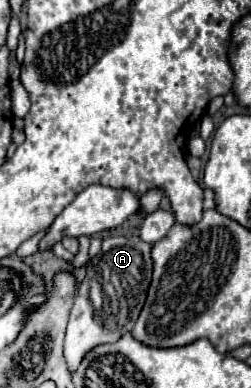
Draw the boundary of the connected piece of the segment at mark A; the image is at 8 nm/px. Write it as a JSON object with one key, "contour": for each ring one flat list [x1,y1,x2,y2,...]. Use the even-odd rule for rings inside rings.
{"contour":[[137,235,107,237,101,251,89,261,87,277,79,285,75,305,71,309,67,335,65,335,65,359,69,371,75,371,83,355,101,343,115,343,123,333,129,333,145,305,147,287,151,285,151,245,143,243],[91,285,101,287,101,299,91,297]]}

